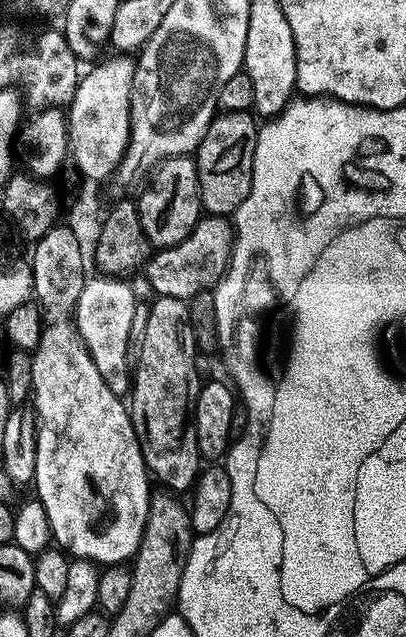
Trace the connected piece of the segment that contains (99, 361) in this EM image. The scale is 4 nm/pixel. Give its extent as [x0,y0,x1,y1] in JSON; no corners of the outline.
[72,275,138,398]

